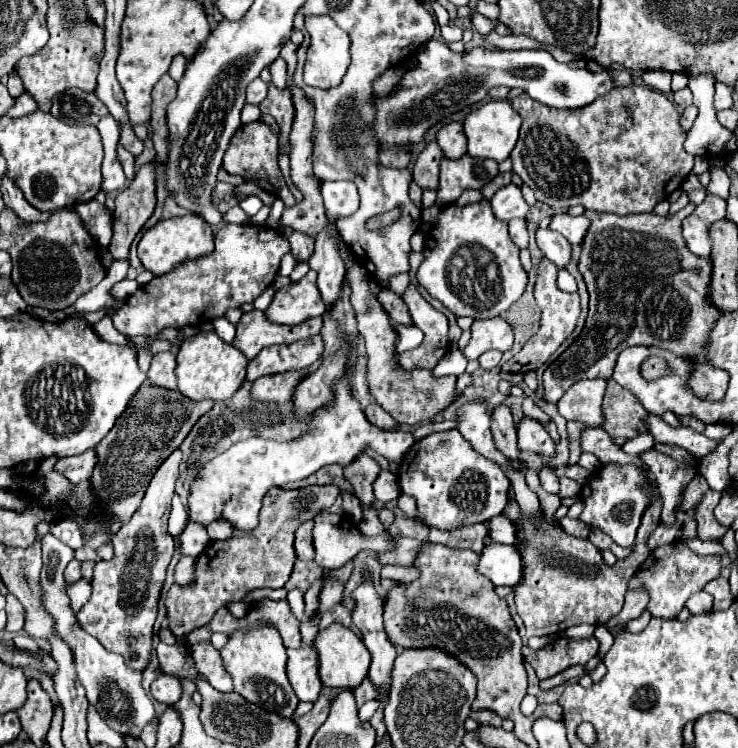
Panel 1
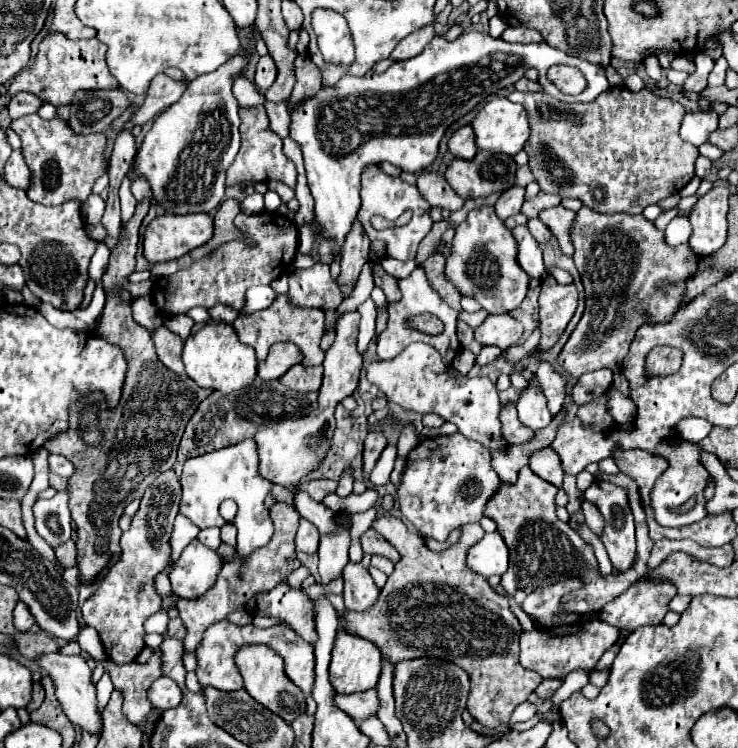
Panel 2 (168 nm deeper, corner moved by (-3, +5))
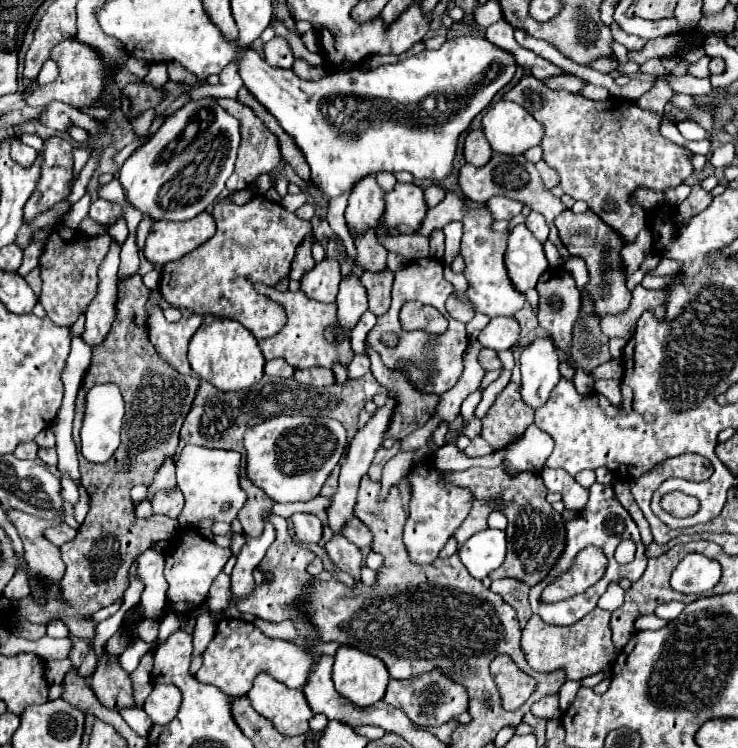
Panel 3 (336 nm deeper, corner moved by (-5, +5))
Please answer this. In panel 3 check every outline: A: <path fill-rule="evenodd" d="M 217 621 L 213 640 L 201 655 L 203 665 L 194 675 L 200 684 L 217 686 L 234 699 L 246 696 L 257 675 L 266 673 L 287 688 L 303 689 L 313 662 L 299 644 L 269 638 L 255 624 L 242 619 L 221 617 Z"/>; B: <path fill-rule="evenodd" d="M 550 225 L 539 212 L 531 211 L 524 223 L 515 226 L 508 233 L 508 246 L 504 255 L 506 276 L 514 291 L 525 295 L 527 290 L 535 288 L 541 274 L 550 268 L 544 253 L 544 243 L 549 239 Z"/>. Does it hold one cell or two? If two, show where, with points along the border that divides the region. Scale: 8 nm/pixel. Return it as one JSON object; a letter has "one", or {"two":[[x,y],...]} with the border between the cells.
{"A":"one","B":{"two":[[525,222],[524,224],[543,244]]}}

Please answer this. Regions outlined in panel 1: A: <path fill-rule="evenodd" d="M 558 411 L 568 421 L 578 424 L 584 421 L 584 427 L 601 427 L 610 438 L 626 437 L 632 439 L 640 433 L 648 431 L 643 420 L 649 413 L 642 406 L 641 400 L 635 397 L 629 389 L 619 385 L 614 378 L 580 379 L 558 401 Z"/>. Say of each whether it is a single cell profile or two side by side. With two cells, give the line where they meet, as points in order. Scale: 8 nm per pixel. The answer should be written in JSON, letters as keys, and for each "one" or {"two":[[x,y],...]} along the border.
{"A":{"two":[[607,380],[601,402],[602,420],[599,423],[600,426]]}}

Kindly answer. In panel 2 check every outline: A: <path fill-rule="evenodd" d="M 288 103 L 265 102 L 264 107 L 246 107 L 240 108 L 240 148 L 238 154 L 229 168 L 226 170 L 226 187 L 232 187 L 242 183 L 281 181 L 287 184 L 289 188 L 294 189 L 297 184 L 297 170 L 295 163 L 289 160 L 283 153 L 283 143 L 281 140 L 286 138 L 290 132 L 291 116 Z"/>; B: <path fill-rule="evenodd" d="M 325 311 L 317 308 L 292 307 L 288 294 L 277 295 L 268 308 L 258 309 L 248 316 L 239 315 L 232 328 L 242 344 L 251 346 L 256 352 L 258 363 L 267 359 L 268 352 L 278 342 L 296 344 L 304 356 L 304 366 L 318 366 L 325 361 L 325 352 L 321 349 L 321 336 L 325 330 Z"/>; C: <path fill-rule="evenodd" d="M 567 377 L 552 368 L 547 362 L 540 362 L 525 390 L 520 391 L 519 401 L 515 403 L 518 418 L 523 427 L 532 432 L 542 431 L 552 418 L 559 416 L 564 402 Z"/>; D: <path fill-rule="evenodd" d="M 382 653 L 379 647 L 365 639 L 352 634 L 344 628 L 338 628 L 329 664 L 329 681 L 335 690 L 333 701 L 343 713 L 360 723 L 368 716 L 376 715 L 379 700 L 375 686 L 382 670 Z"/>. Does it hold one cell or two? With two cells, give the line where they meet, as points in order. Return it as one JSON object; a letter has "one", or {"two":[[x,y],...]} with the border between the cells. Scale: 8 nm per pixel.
{"A":{"two":[[264,106],[269,126],[282,138]]},"B":"one","C":{"two":[[533,379],[538,383],[538,387],[543,394],[546,408],[554,416]]},"D":{"two":[[374,689],[370,687],[351,693],[336,693]]}}

